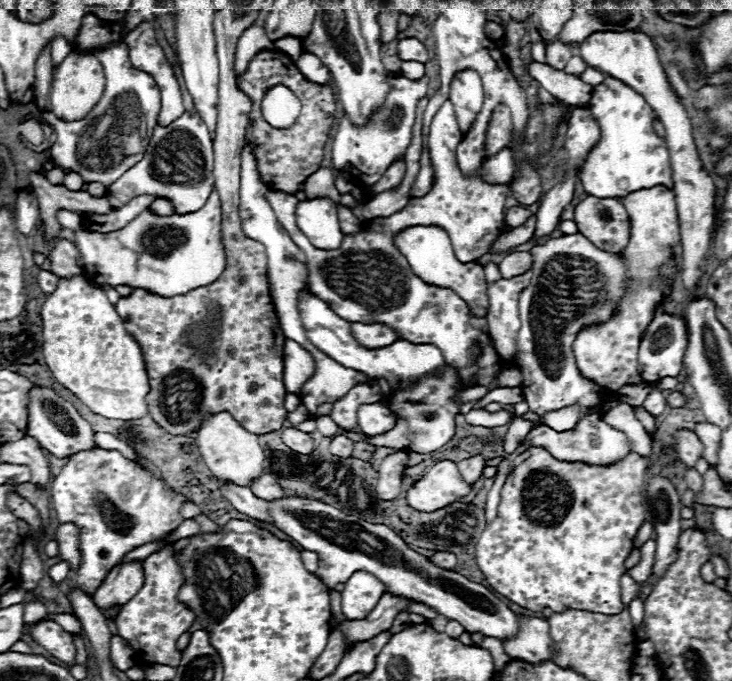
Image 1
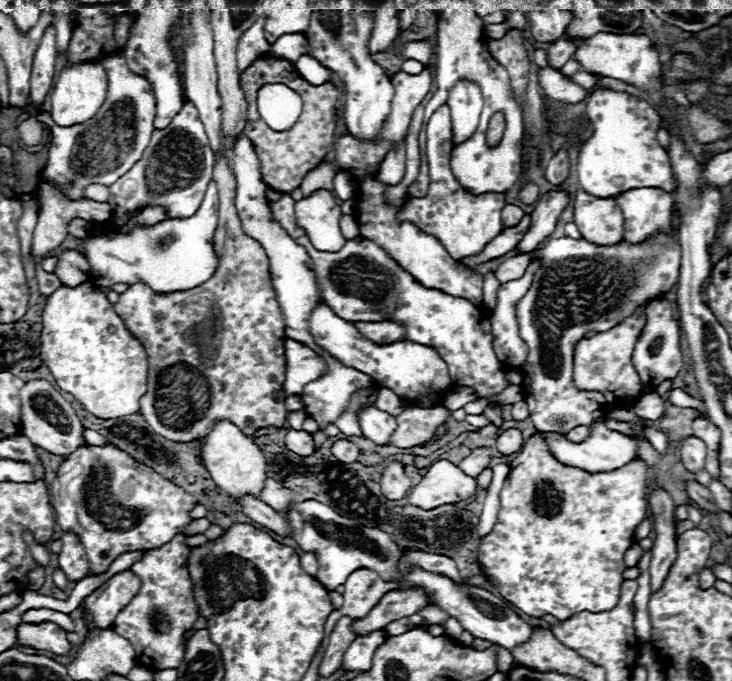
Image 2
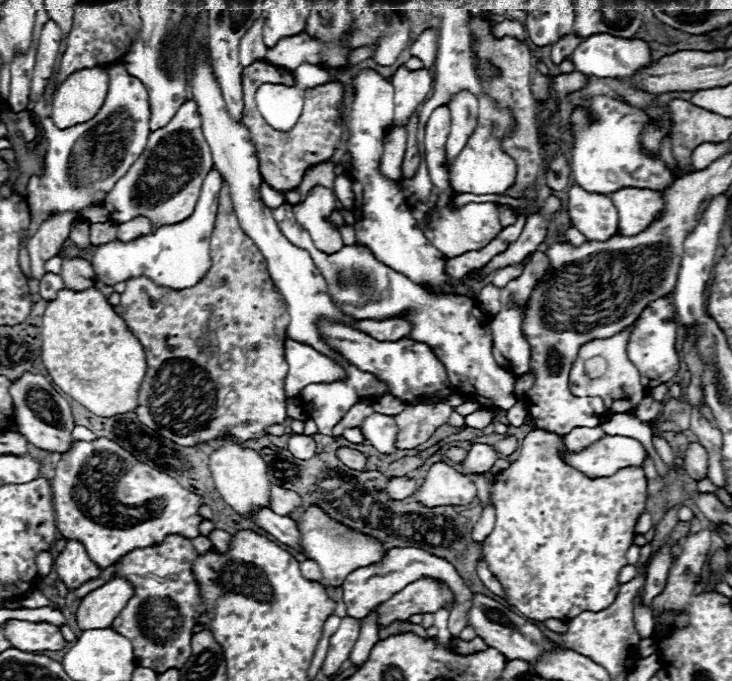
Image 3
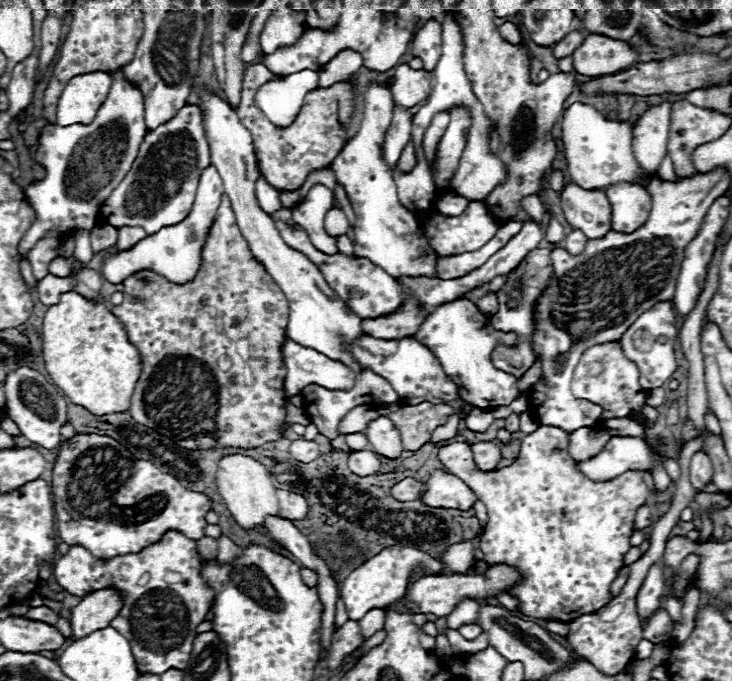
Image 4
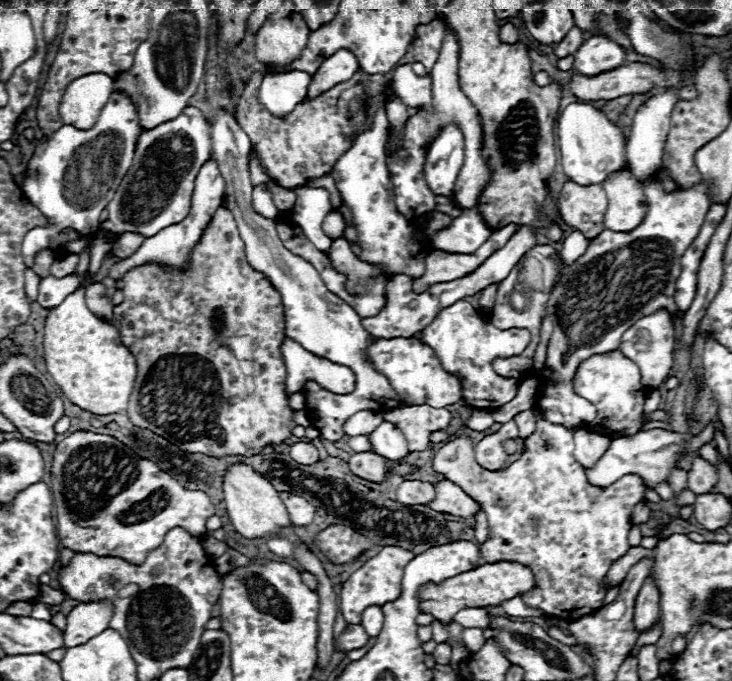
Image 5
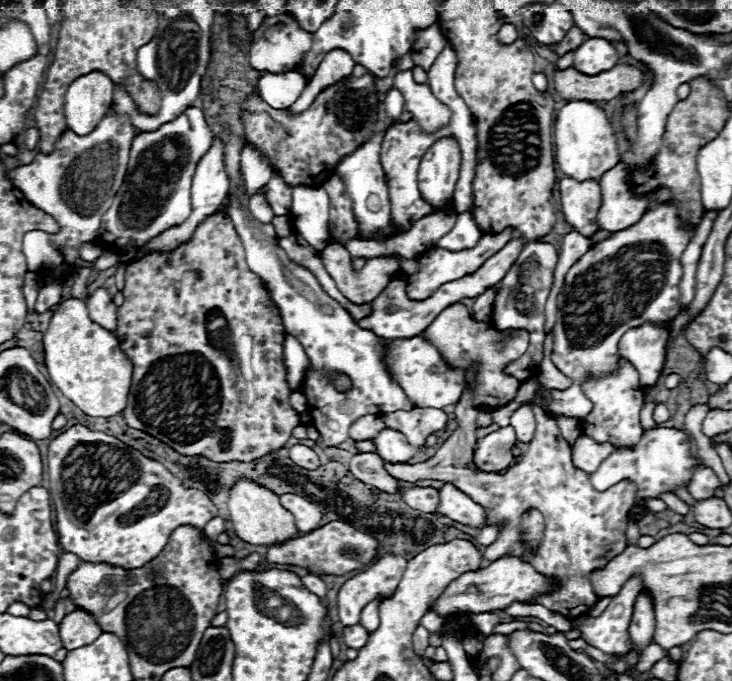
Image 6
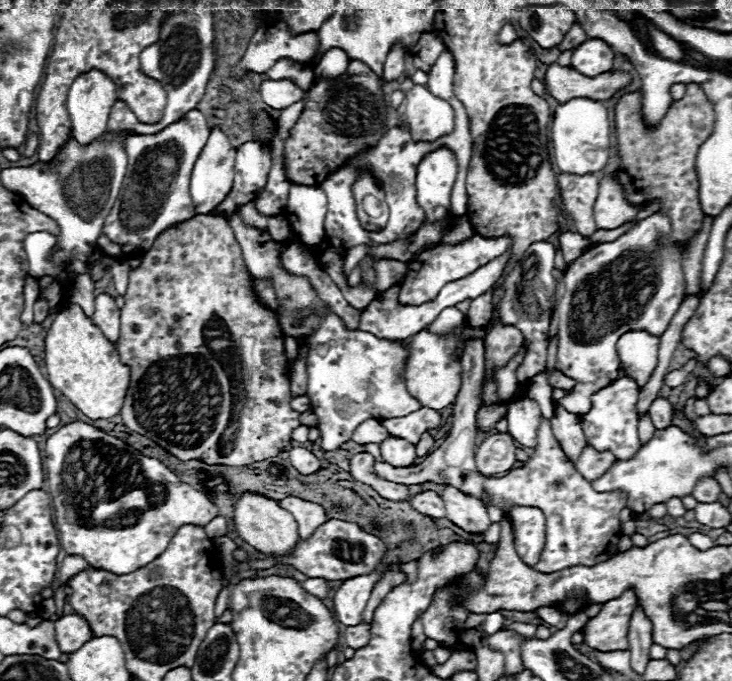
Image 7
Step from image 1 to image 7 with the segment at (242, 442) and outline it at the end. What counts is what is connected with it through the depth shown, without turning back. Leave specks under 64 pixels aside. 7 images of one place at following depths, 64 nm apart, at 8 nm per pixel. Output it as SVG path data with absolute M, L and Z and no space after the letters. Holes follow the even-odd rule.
M244 494L238 500L234 522L236 522L236 530L240 532L242 540L246 540L250 546L254 546L264 556L274 556L274 558L288 556L290 552L294 552L294 544L298 544L300 540L296 520L292 518L292 514L282 510L278 502L258 496L258 494Z

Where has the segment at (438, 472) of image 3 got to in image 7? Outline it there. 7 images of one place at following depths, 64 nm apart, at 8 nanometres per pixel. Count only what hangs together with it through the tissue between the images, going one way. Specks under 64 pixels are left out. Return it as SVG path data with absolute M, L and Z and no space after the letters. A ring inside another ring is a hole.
M446 486L440 496L446 508L446 518L454 522L458 528L470 534L484 534L492 524L488 520L488 512L484 504L478 498L464 494L454 486Z

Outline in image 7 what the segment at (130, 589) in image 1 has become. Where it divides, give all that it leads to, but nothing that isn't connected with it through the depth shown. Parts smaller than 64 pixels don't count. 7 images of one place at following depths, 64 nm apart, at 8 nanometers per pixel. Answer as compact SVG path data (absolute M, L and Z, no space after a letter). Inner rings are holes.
M68 614L68 616L60 618L60 620L56 620L54 630L56 630L58 648L64 654L76 652L84 642L94 638L88 622L78 614Z

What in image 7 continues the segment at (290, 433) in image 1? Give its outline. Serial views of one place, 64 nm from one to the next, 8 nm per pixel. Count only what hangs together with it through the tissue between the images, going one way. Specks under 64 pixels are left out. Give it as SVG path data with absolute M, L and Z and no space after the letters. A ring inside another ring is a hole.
M292 448L290 450L290 464L294 464L294 468L302 476L314 474L314 472L318 472L322 468L320 460L310 450L306 450L306 448Z

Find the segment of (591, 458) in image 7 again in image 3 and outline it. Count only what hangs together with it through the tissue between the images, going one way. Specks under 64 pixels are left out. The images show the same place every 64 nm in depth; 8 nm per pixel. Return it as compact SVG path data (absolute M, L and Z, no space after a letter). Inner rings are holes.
M600 426L596 428L574 428L572 432L568 432L564 436L566 448L570 448L570 452L582 452L582 448L590 448L590 444L596 444L604 434L604 430Z

